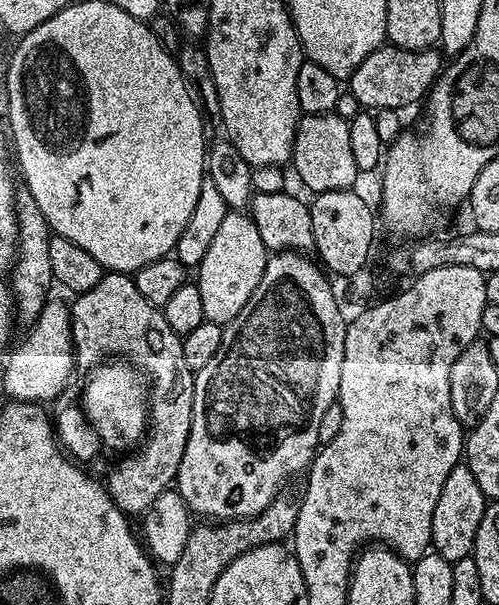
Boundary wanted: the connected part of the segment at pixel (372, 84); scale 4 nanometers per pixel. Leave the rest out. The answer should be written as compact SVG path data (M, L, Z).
M392 44L380 46L347 79L347 89L359 100L366 111L378 110L400 111L401 106L424 99L443 68L442 53L438 49L404 50Z

